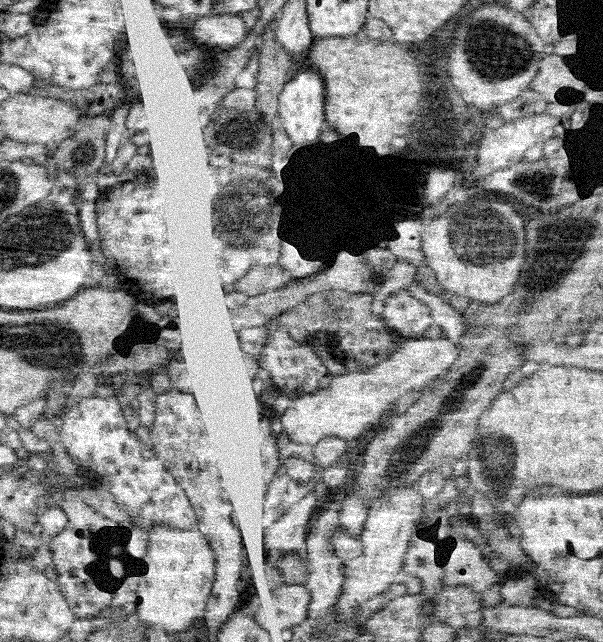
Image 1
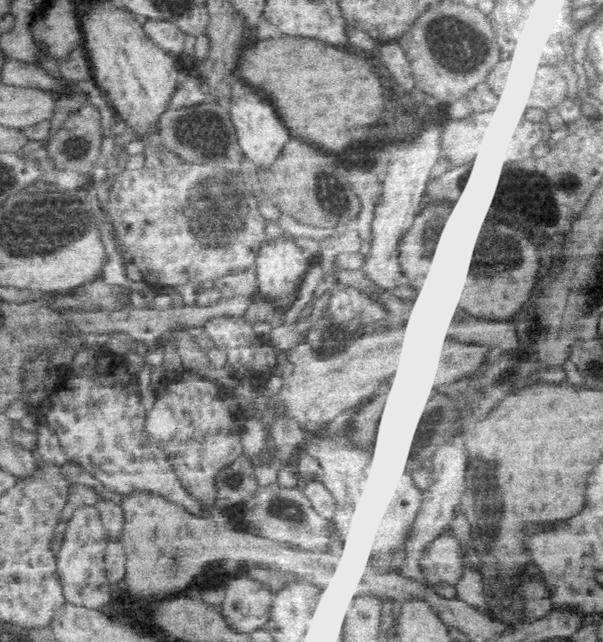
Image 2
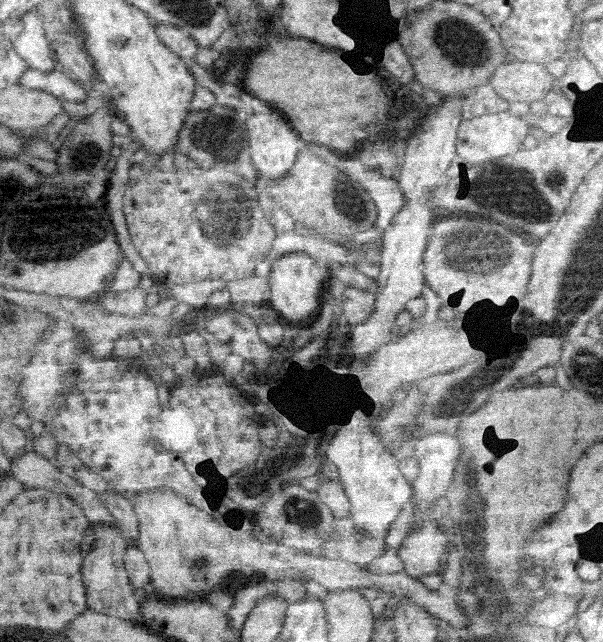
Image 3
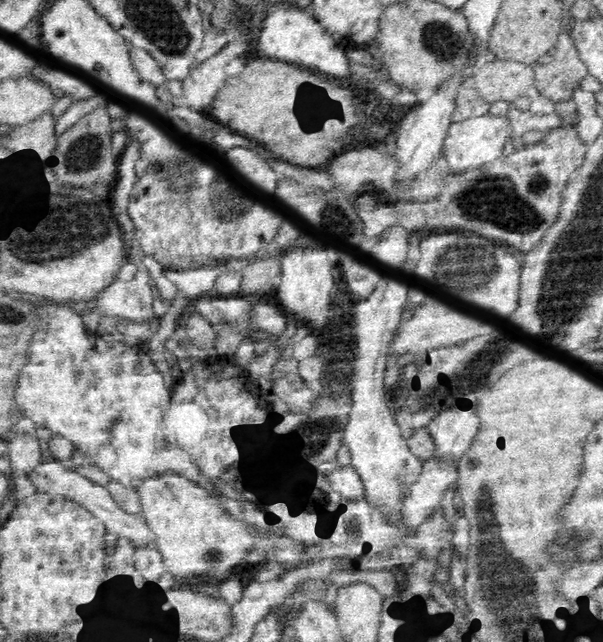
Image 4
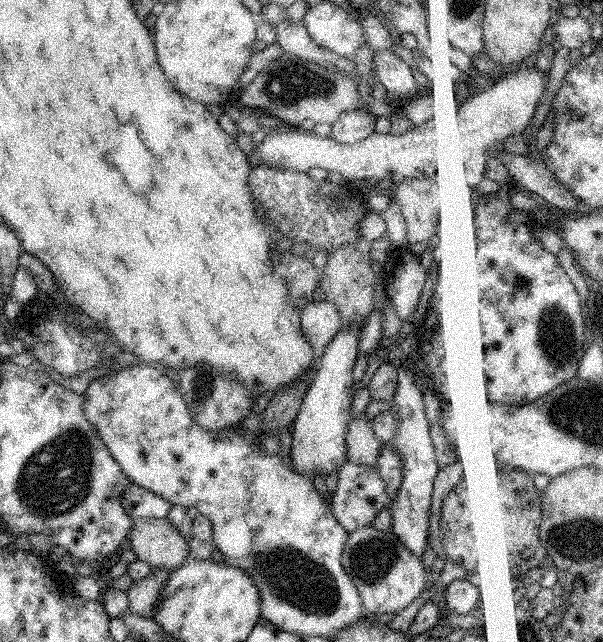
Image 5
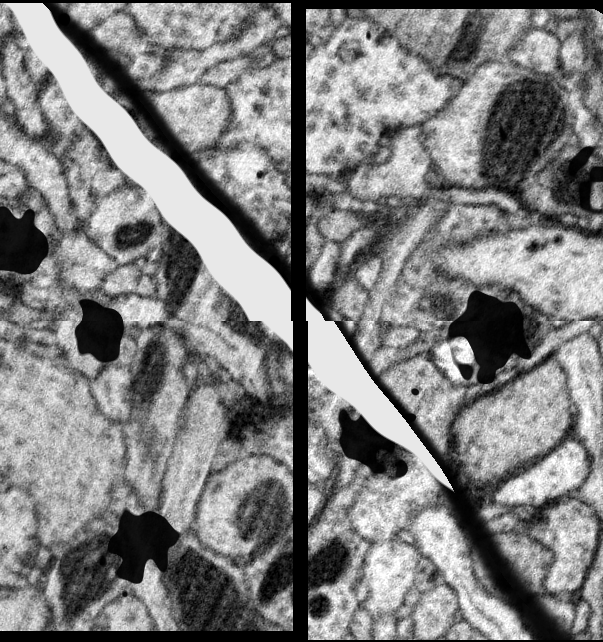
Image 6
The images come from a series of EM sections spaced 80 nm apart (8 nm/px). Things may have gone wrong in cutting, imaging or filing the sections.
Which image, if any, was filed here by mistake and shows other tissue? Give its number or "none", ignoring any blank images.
5

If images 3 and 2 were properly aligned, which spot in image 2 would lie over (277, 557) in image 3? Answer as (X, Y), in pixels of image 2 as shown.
(256, 549)

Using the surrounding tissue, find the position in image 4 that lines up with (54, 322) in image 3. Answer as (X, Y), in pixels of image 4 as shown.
(60, 320)

